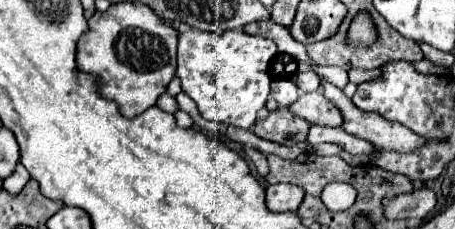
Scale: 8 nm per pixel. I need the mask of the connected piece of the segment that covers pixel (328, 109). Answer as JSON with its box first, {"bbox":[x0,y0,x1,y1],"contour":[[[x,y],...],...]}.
{"bbox":[288,91,342,127],"contour":[[[314,91],[314,93],[304,93],[296,103],[292,103],[288,107],[294,115],[306,119],[312,125],[328,125],[328,127],[338,127],[342,125],[342,113],[338,111],[338,107],[334,107],[334,103],[330,103],[330,99],[326,99],[322,95],[322,91]]]}

